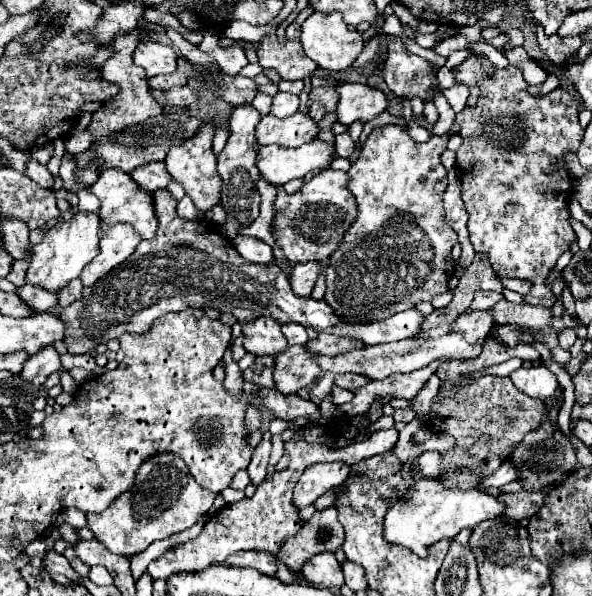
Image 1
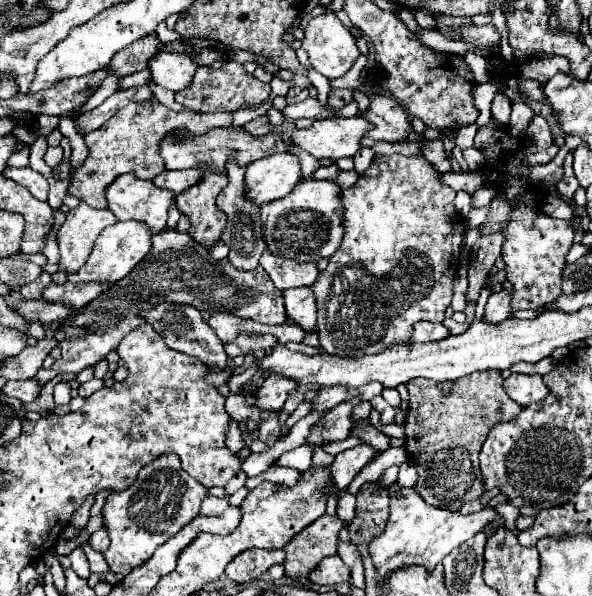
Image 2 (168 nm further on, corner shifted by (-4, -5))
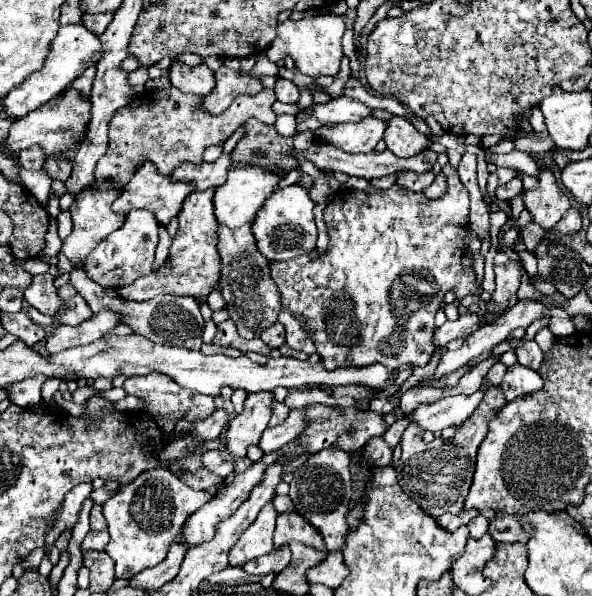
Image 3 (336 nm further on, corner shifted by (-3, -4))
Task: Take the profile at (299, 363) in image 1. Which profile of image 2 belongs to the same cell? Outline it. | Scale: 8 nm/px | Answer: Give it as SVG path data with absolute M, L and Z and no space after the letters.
M270 374L256 394L258 396L256 406L262 410L282 410L286 398L296 388L298 388L296 380L282 376L282 374Z

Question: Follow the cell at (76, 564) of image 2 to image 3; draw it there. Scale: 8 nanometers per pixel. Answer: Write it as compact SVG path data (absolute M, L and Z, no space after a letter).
M89 531L81 543L83 551L89 551L89 549L105 551L105 547L107 547L107 531Z

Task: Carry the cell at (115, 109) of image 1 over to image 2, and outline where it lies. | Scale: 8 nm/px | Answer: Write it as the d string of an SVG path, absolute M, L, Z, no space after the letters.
M153 98L149 101L132 102L117 111L104 126L98 130L92 130L84 136L88 138L88 158L70 174L70 186L66 194L76 196L78 200L86 202L92 208L106 208L106 196L104 188L112 184L112 180L120 174L134 172L136 178L152 180L164 170L164 162L158 156L158 144L160 138L177 128L177 132L201 136L206 134L212 126L230 126L232 114L228 112L196 113L191 111L175 112Z

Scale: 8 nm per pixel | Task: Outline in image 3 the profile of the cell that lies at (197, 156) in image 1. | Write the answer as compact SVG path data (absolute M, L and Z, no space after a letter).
M193 191L185 203L181 213L177 215L179 219L179 231L173 237L169 257L167 257L167 267L161 271L153 271L151 275L137 279L129 287L115 289L123 299L133 299L133 301L149 301L161 293L169 295L189 295L195 299L205 299L215 283L219 281L219 253L217 253L217 223L215 215L211 211L211 191Z

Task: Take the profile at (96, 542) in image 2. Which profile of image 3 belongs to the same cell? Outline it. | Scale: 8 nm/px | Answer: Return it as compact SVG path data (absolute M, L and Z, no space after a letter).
M95 505L91 509L91 529L105 529L107 521L103 517L103 507L101 505Z

